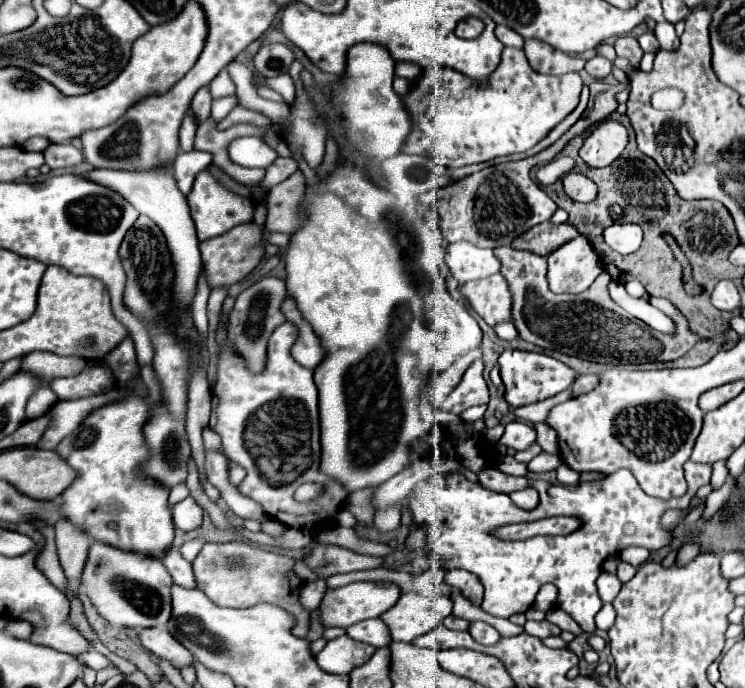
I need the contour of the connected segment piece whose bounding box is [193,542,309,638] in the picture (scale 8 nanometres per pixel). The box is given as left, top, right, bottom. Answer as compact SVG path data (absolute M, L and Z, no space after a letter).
M229 542L229 544L207 544L197 558L193 560L193 574L197 580L197 588L203 590L211 602L217 606L229 608L251 608L255 604L273 604L287 610L295 618L295 626L291 632L299 638L305 638L309 628L309 612L299 604L299 592L303 588L303 580L299 580L293 572L293 558L281 556L275 552L267 552L245 542Z

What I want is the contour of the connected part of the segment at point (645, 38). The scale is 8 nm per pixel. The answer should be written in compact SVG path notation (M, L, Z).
M645 33L641 35L638 39L638 42L642 50L646 52L658 51L660 49L659 42L655 37L654 33Z

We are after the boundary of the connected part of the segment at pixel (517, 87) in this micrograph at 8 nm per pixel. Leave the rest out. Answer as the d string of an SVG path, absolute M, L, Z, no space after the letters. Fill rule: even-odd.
M505 48L499 66L483 84L451 68L427 68L411 92L403 96L413 118L413 132L403 152L429 156L437 164L451 168L525 152L577 108L581 90L583 80L577 72L563 76L539 74L529 66L523 50L517 48ZM437 86L453 92L447 96L447 102L431 96L431 90Z

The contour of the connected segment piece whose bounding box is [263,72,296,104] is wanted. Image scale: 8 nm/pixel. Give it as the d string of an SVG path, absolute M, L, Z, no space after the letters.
M288 72L275 78L263 79L263 84L280 93L287 104L292 104L295 99L295 86Z

